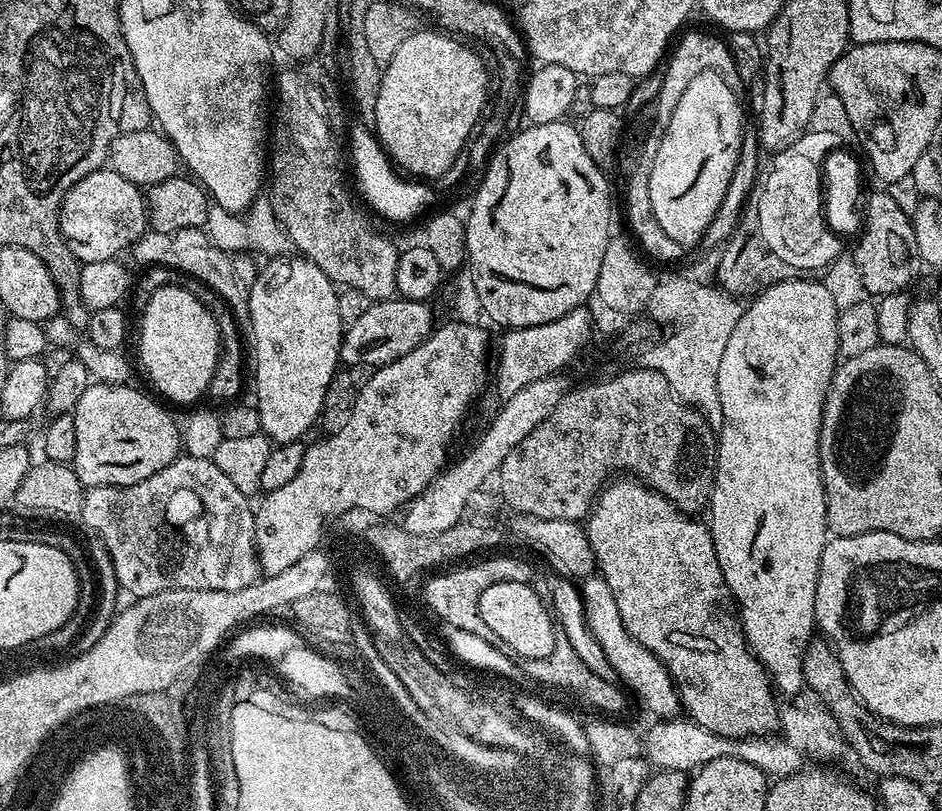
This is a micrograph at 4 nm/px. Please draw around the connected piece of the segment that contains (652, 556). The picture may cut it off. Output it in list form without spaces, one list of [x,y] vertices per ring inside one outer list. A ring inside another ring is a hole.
[[[631,474],[621,475],[601,488],[599,496],[592,503],[592,511],[586,517],[586,531],[592,547],[595,567],[598,569],[599,575],[604,576],[606,582],[610,582],[610,590],[614,590],[614,602],[618,602],[618,614],[622,618],[624,629],[635,640],[642,642],[642,646],[646,646],[646,650],[653,652],[666,666],[666,670],[672,676],[672,682],[676,686],[676,692],[680,695],[683,711],[685,713],[688,711],[686,716],[689,721],[700,727],[705,727],[713,734],[730,739],[744,739],[747,736],[766,736],[775,733],[780,723],[777,693],[774,691],[774,685],[768,673],[765,672],[763,664],[757,660],[744,639],[744,629],[740,626],[737,613],[732,609],[734,604],[732,593],[728,591],[726,582],[722,578],[722,566],[718,566],[718,554],[714,550],[709,525],[707,523],[699,524],[696,520],[699,519],[693,518],[689,513],[677,512],[676,507],[665,496],[655,492],[644,481],[636,479]]]

